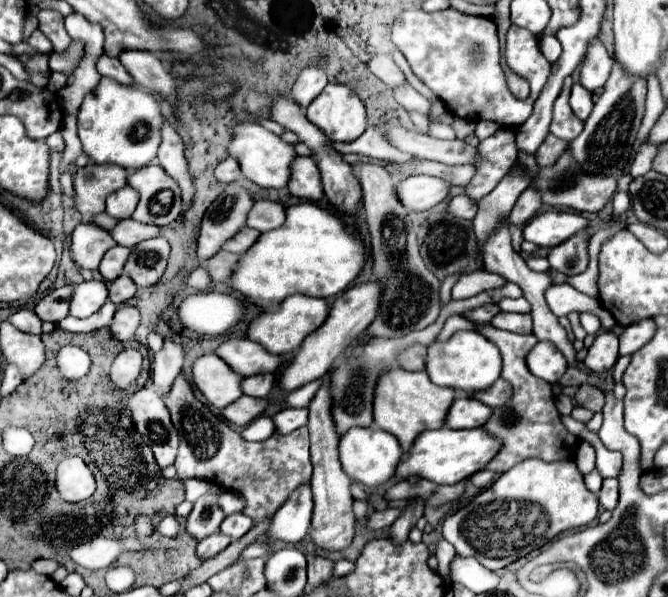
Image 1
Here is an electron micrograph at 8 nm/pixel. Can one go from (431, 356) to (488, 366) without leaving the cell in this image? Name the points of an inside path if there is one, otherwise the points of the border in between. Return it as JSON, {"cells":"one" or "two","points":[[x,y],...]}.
{"cells":"one","points":[[487,368]]}

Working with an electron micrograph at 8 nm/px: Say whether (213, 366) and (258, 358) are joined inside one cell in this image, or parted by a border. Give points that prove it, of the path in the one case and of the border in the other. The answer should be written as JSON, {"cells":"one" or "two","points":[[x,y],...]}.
{"cells":"two","points":[[215,352],[220,359],[224,360],[228,367],[232,368],[234,373],[240,374],[243,378]]}

